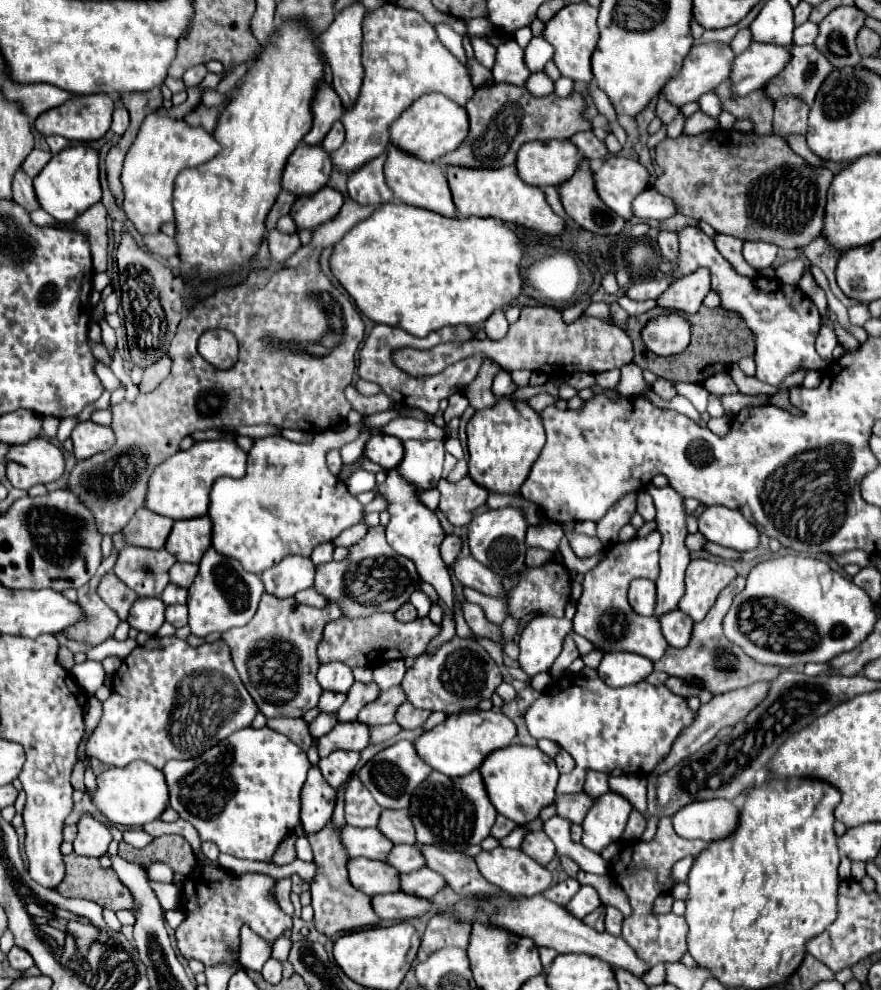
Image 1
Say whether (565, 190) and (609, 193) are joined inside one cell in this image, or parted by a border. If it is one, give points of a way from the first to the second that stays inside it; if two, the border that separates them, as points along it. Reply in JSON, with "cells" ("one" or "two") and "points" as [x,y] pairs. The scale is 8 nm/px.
{"cells":"two","points":[[594,173],[596,189],[600,199],[614,213],[617,213],[628,223]]}

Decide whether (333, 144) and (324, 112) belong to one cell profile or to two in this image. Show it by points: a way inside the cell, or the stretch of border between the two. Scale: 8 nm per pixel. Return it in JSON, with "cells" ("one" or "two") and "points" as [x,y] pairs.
{"cells":"two","points":[[322,146],[322,143],[324,142],[326,135],[328,135],[328,131],[332,128],[332,125],[336,121],[340,120]]}

